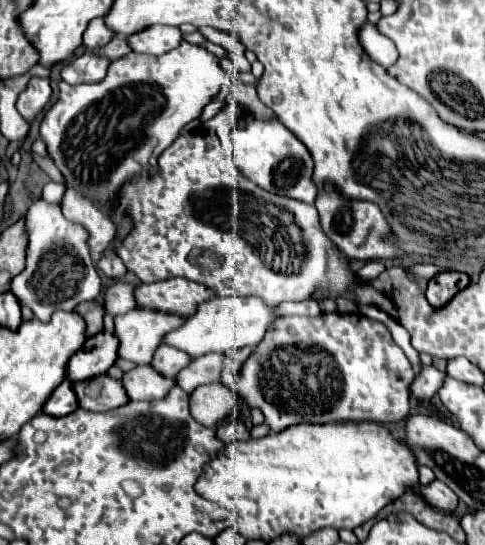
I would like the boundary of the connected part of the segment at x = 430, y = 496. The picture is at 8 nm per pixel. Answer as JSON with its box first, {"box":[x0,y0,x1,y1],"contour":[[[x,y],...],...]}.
{"box":[419,481,459,513],"contour":[[[433,481],[431,485],[423,487],[419,485],[423,497],[429,501],[429,505],[437,507],[439,511],[445,511],[445,513],[453,513],[457,509],[457,503],[459,503],[459,497],[449,489],[445,487],[441,481]]]}

